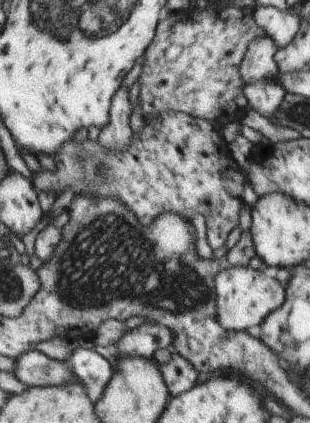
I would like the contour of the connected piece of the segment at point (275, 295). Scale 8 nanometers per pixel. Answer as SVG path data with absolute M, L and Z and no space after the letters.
M236 266L220 272L215 280L215 290L219 324L228 332L261 326L273 311L285 304L282 284L276 278L270 278L262 274L262 271L249 267Z

